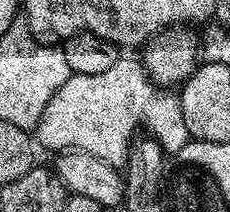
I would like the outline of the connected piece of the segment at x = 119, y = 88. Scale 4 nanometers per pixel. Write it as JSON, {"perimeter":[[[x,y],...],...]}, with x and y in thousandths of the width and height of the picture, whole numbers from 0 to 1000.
{"perimeter":[[[522,259],[491,316],[422,354],[309,349],[204,491],[161,594],[161,665],[183,698],[191,684],[235,712],[348,703],[387,731],[422,731],[422,750],[457,769],[535,788],[552,774],[552,712],[596,627],[587,604],[613,580],[661,608],[643,613],[674,660],[704,675],[709,712],[730,731],[770,731],[787,693],[835,660],[822,599],[804,599],[778,439],[661,382],[617,283],[587,274],[583,288],[552,259]]]}

